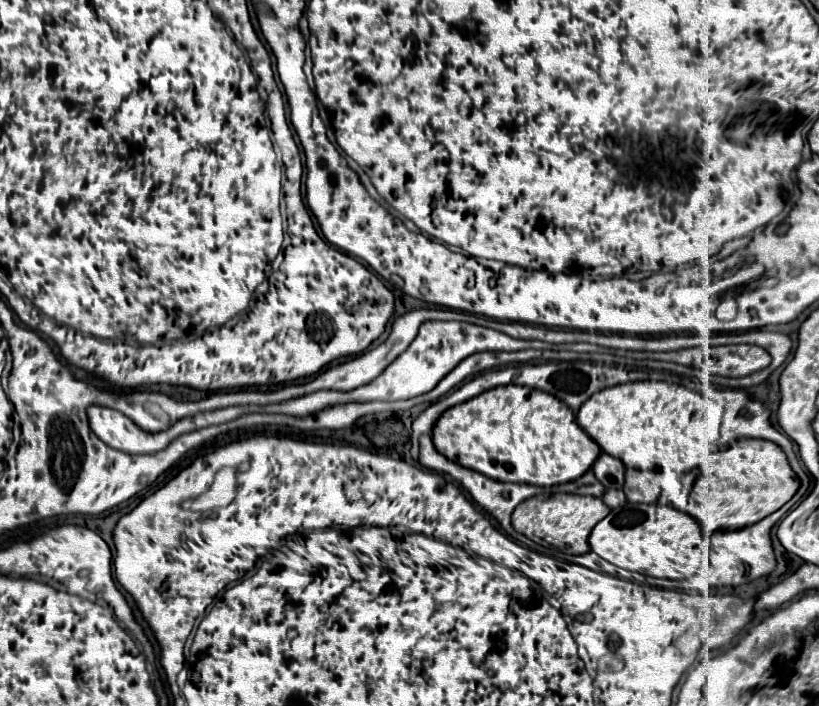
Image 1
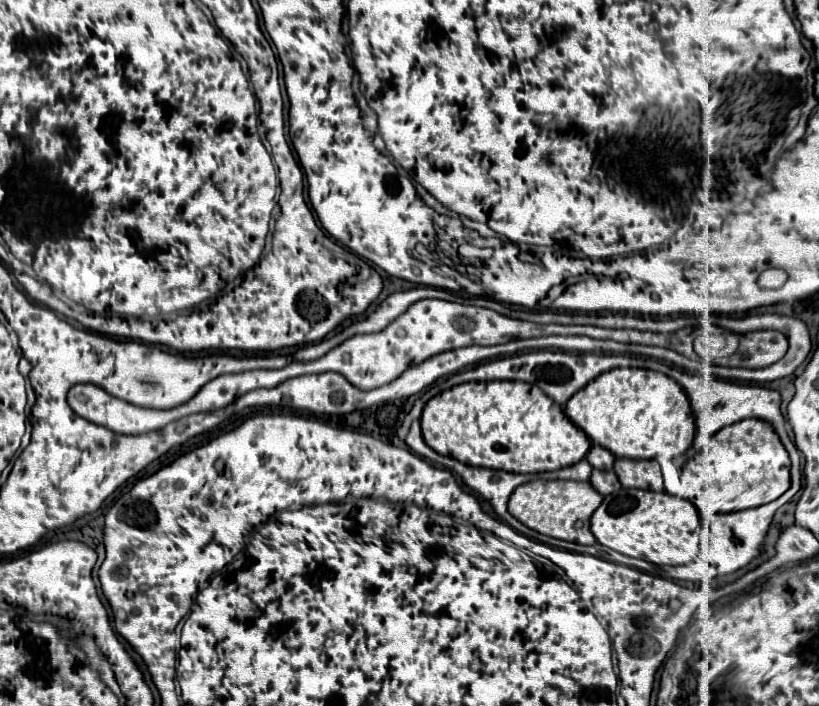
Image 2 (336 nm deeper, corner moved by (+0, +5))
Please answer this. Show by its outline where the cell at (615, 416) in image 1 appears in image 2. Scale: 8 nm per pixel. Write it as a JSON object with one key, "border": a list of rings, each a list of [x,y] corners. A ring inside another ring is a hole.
{"border":[[[612,369],[590,381],[566,405],[568,417],[614,457],[674,461],[684,455],[694,437],[696,421],[684,389],[668,375],[648,369]]]}

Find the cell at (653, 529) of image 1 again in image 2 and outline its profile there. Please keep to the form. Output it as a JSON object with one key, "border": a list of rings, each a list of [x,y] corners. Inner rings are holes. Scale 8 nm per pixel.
{"border":[[[622,489],[616,495],[604,497],[602,505],[594,511],[590,519],[590,529],[598,543],[610,547],[622,555],[644,559],[654,565],[686,565],[696,559],[698,551],[698,535],[700,535],[700,515],[696,507],[680,497],[656,491],[642,491],[642,489]]]}

